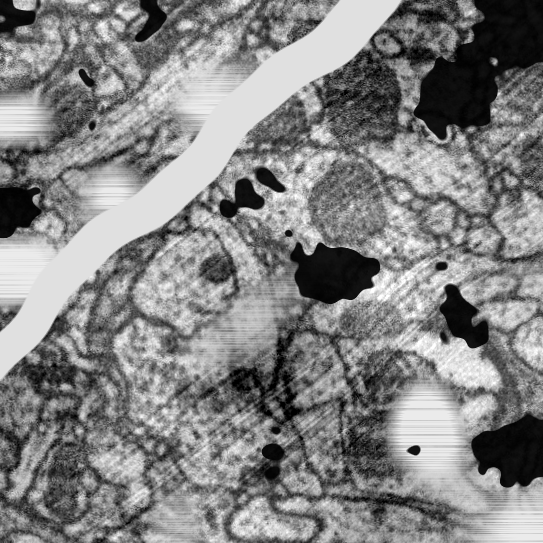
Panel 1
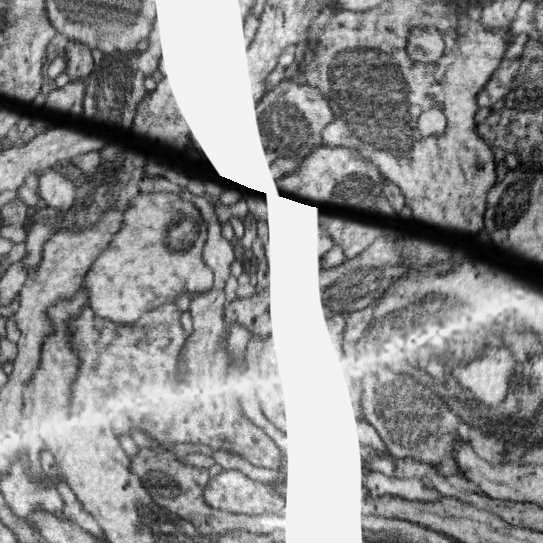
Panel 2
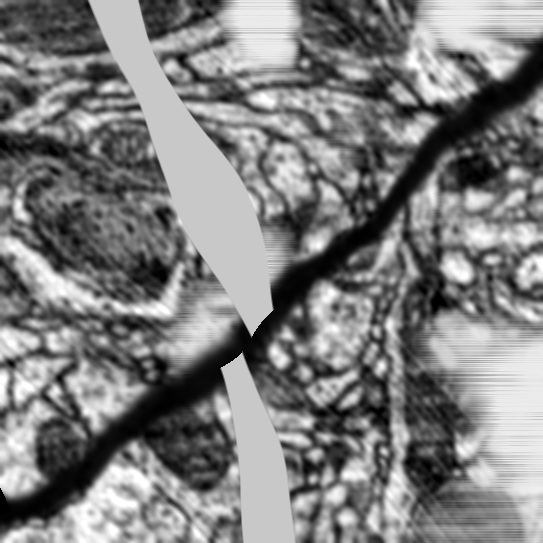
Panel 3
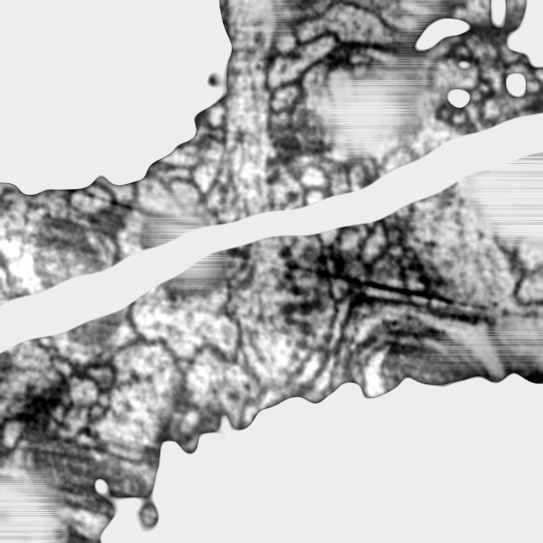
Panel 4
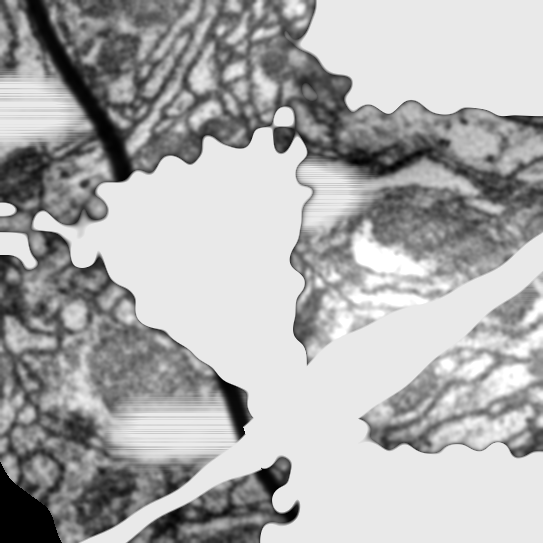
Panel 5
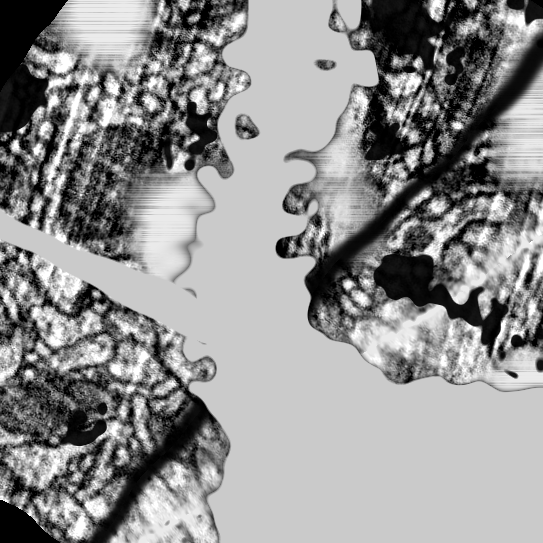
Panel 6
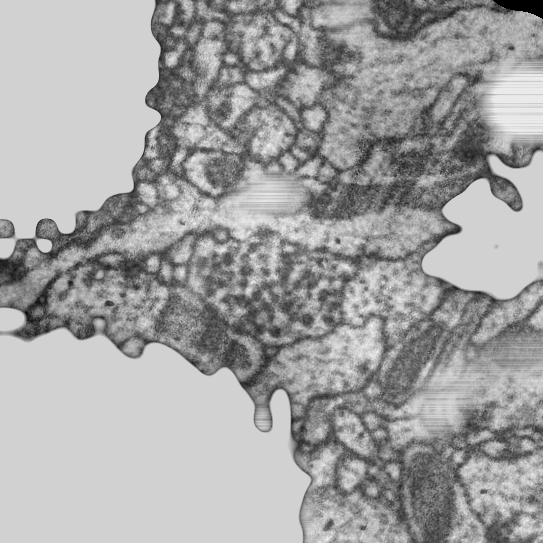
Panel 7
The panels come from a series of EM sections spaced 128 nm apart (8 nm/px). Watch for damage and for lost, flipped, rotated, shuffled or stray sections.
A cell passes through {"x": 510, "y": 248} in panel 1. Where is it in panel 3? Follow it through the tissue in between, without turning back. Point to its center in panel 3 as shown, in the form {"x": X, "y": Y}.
{"x": 41, "y": 449}

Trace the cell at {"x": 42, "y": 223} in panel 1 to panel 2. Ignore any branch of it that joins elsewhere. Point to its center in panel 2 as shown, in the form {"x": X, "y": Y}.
{"x": 18, "y": 252}

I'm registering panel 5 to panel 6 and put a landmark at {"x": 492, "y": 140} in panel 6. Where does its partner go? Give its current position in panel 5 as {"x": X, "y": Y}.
{"x": 222, "y": 0}

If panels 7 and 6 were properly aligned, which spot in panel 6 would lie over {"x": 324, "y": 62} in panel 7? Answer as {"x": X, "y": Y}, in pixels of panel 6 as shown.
{"x": 462, "y": 328}

